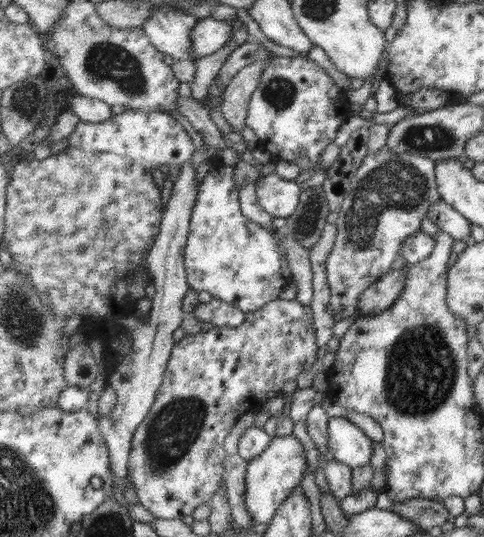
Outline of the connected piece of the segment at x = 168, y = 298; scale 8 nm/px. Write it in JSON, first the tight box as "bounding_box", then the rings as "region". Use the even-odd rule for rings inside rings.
{"bounding_box":[98,160,201,494],"region":[[[189,160],[181,167],[166,206],[159,235],[147,254],[148,278],[156,290],[147,319],[143,322],[134,322],[132,318],[128,318],[120,322],[133,336],[132,352],[117,366],[116,371],[108,376],[107,384],[116,391],[118,403],[112,413],[98,416],[98,421],[102,437],[106,439],[110,449],[111,470],[116,489],[121,494],[128,482],[133,485],[129,474],[129,462],[132,460],[135,432],[140,424],[144,424],[144,420],[147,420],[148,414],[152,412],[152,406],[156,404],[156,394],[160,392],[166,380],[168,363],[176,344],[174,330],[184,320],[183,302],[186,293],[191,289],[184,255],[201,182],[196,180],[196,168]]]}

